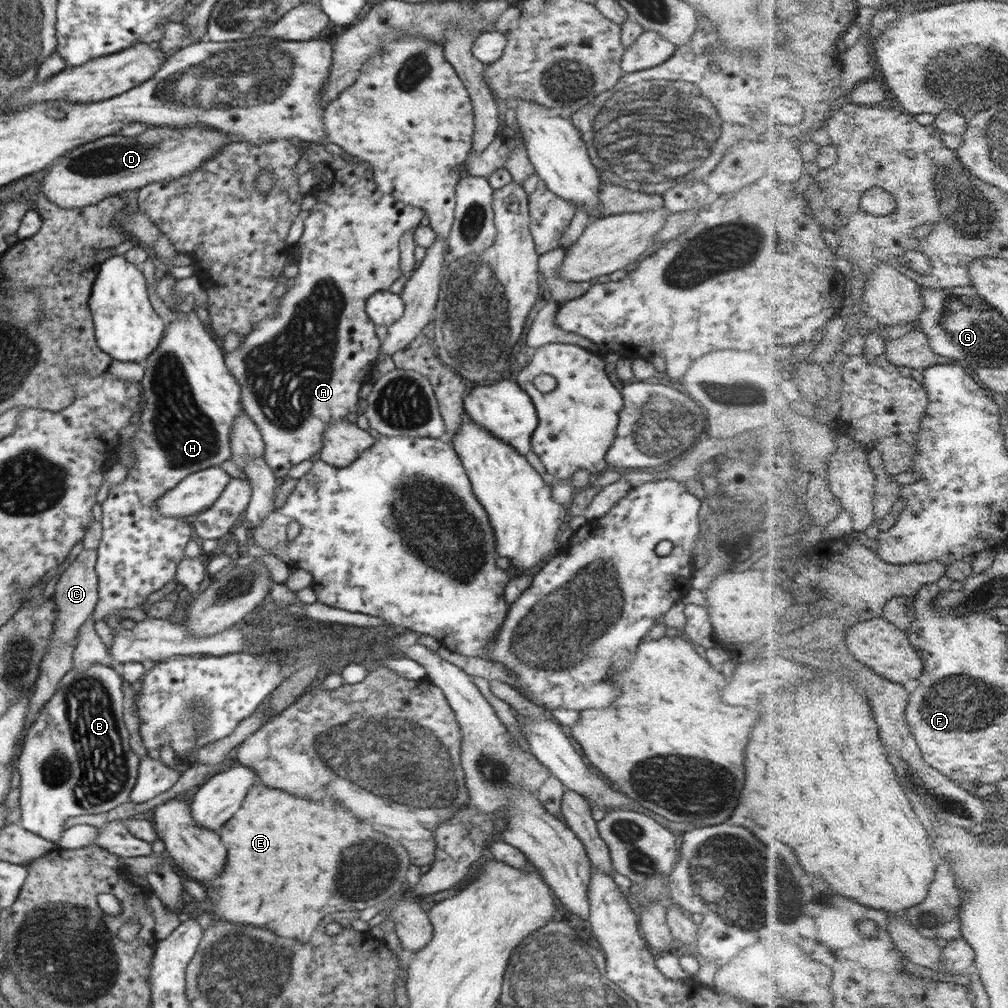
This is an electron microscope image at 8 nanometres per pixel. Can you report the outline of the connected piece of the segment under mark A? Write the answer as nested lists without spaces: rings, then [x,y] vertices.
[[[311,145],[307,150],[301,151],[301,156],[306,153],[310,156],[310,162],[313,162],[311,171],[316,172],[316,176],[320,176],[320,186],[316,190],[316,204],[310,210],[310,215],[304,219],[304,230],[298,240],[288,251],[287,255],[294,259],[297,263],[299,271],[295,276],[295,284],[288,287],[287,291],[280,297],[279,308],[277,312],[270,314],[268,318],[258,323],[250,334],[246,335],[238,348],[225,355],[225,365],[230,374],[238,381],[240,385],[240,393],[242,393],[242,407],[245,414],[256,424],[265,444],[264,458],[265,462],[270,466],[274,476],[280,480],[288,473],[292,473],[293,468],[316,458],[322,448],[324,432],[326,426],[344,420],[344,417],[350,412],[356,412],[358,408],[359,395],[362,385],[368,381],[371,374],[374,360],[379,356],[381,347],[380,340],[376,335],[376,325],[369,319],[365,311],[366,300],[376,291],[386,291],[401,276],[400,268],[400,247],[399,242],[405,232],[411,228],[419,226],[420,220],[424,218],[425,212],[416,206],[406,205],[394,199],[394,196],[386,195],[386,192],[378,192],[372,183],[373,172],[371,166],[357,158],[334,156],[334,153],[328,152],[322,145]]]

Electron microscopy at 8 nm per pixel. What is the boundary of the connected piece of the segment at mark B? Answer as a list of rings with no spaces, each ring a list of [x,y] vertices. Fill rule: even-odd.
[[[96,663],[88,668],[72,668],[58,683],[57,691],[48,704],[38,712],[27,730],[16,762],[20,774],[19,806],[22,828],[44,840],[58,843],[63,836],[64,822],[68,818],[113,812],[116,806],[129,801],[139,775],[141,760],[134,752],[130,754],[130,732],[122,717],[123,707],[127,704],[122,681],[120,674],[107,664]]]

